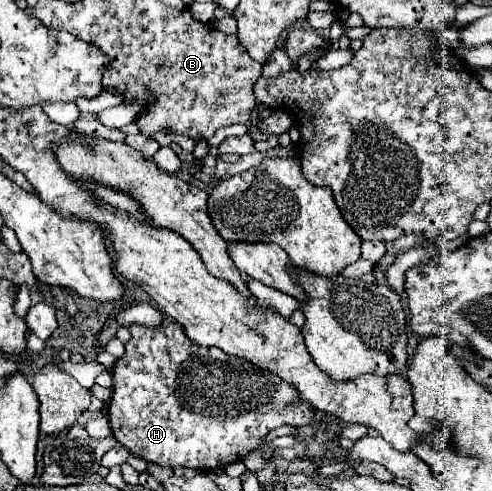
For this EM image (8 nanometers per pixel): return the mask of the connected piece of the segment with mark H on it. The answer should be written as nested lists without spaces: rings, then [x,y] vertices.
[[[165,318],[163,326],[157,330],[131,324],[129,332],[131,340],[125,344],[125,354],[113,368],[109,422],[117,442],[147,462],[169,468],[189,466],[195,470],[215,470],[243,460],[279,426],[307,426],[315,422],[315,410],[299,398],[295,386],[289,386],[289,382],[283,382],[275,374],[237,356],[229,356],[219,348],[203,348],[191,342],[183,332],[183,326],[173,318]]]

